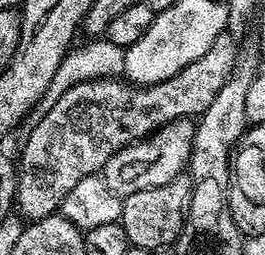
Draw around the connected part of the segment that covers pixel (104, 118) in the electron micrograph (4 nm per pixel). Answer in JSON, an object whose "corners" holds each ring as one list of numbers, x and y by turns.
{"corners":[[224,33,220,36,216,36,216,40,212,40,212,48,208,48,208,52,204,52,204,56,200,56,200,60,192,60,192,64,188,64,188,68,184,68,180,72,176,72,176,76,172,76,168,80,164,80,160,84,152,84,148,87,141,87,133,85,121,77,111,76,100,79,92,79,88,82,77,83,76,85,68,88,61,96,60,100,56,101,56,104,52,105,48,114,44,116,39,123,31,125,29,127,30,135,26,138,26,143,22,146,22,162,20,158,20,173,18,176,18,197,16,199,16,210,19,215,27,223,40,221,41,218,48,217,50,215,57,215,62,209,62,201,64,196,68,196,68,192,72,192,72,188,76,188,76,184,80,184,80,180,84,180,84,176,89,174,97,174,101,172,103,168,108,164,108,160,112,155,116,153,120,148,130,146,134,142,138,142,141,138,147,138,148,135,154,133,162,126,167,126,170,122,175,122,178,118,193,119,195,116,200,116,208,108,208,104,212,104,212,100,216,100,216,92,220,92,220,88,224,88,224,84,228,80,228,76,232,76,232,68,236,64,238,55,240,53,239,39,232,37,231,34]]}

